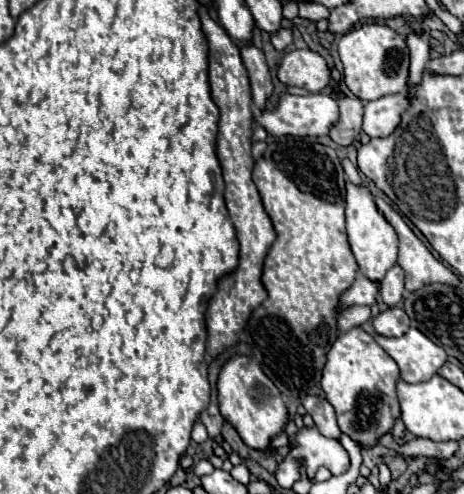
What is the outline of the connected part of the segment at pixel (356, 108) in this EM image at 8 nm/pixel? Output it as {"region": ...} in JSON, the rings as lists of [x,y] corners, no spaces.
{"region":[[[339,97],[337,99],[339,105],[339,121],[333,125],[333,129],[329,131],[329,137],[341,145],[341,147],[349,147],[357,135],[361,133],[361,119],[363,119],[363,103],[357,97]]]}

